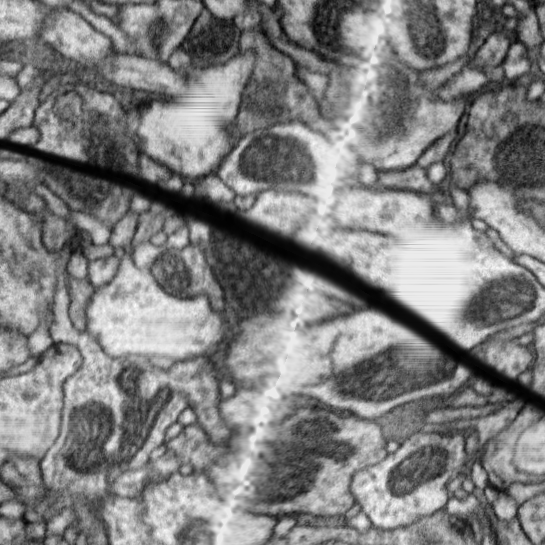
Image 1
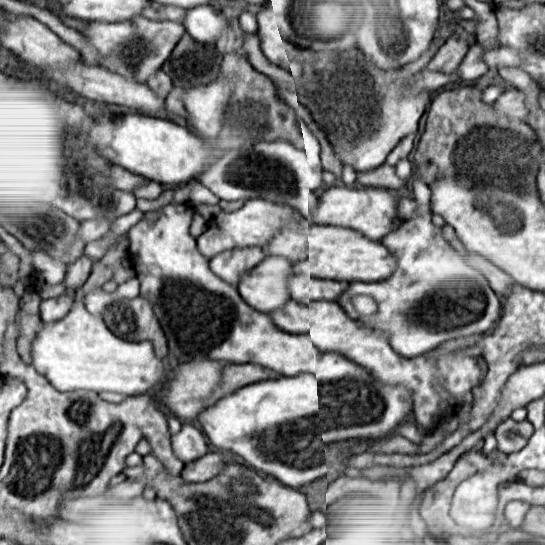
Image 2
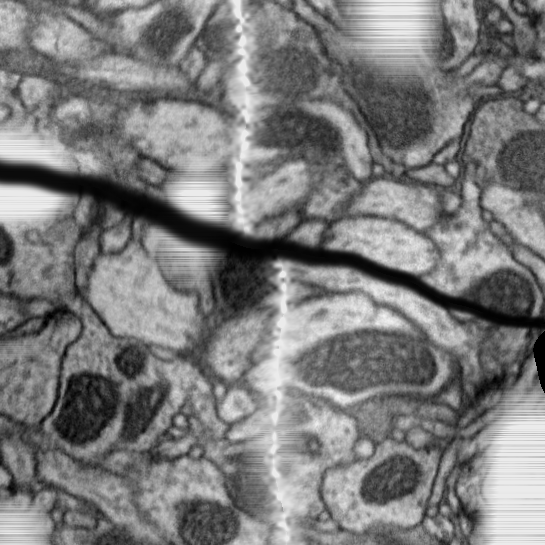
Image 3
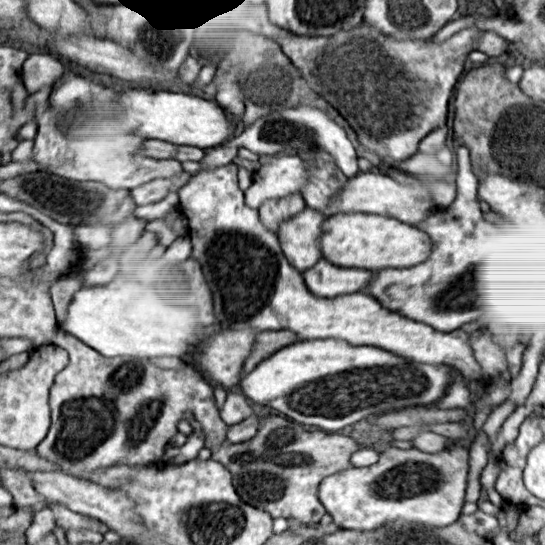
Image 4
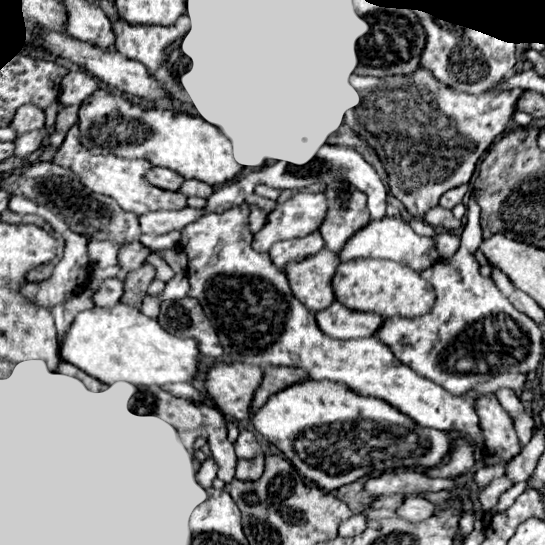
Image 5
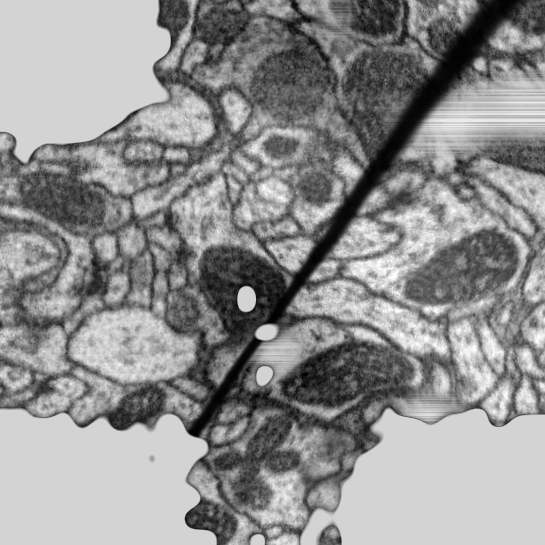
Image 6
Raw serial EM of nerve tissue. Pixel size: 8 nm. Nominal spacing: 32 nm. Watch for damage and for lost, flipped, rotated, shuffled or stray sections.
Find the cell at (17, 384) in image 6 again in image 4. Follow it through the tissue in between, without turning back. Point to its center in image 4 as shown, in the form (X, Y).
(9, 349)

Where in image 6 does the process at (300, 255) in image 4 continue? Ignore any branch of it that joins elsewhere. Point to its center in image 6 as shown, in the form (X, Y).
(293, 256)

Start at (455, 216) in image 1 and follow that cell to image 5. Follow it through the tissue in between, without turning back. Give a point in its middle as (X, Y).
(447, 245)

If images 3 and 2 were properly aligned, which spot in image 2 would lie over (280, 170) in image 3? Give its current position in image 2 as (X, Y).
(245, 207)

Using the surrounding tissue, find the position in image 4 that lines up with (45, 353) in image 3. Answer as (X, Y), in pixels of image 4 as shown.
(32, 384)

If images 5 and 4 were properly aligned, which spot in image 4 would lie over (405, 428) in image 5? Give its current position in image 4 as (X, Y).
(398, 369)

